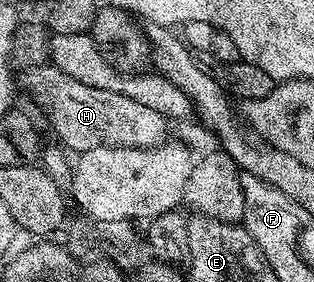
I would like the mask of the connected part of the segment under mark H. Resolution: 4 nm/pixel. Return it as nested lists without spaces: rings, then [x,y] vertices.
[[[47,62],[41,68],[28,68],[21,73],[20,88],[38,103],[54,132],[74,151],[81,154],[93,148],[157,148],[167,139],[167,117],[140,102],[132,102],[119,92],[96,90],[84,86],[76,78],[68,78],[60,69]]]

